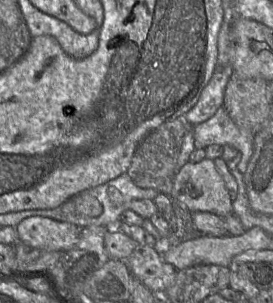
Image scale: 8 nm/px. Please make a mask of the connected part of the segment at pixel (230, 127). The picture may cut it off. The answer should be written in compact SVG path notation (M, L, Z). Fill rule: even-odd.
M219 108L207 121L193 128L195 149L205 149L210 145L231 145L240 152L237 169L244 175L254 151L255 134L239 129L226 109Z

